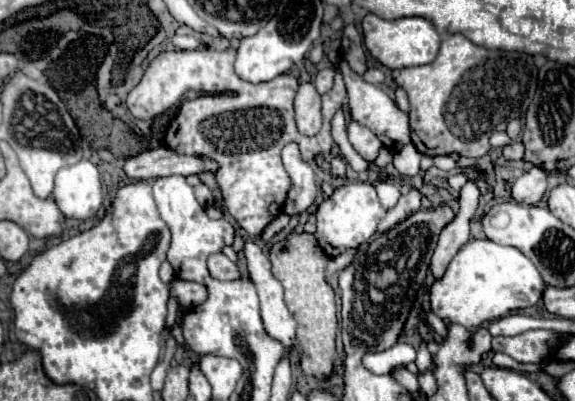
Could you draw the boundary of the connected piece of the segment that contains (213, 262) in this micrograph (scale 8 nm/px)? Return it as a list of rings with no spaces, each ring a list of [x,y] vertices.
[[[214,253],[208,257],[208,271],[214,279],[220,281],[230,281],[230,279],[238,279],[240,271],[236,269],[236,265],[224,255],[224,253]]]

